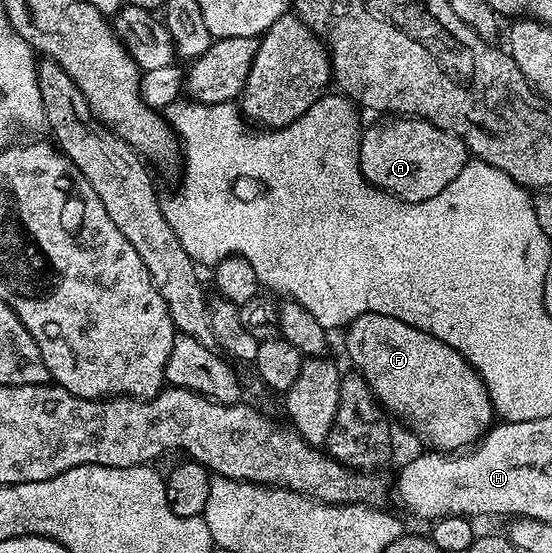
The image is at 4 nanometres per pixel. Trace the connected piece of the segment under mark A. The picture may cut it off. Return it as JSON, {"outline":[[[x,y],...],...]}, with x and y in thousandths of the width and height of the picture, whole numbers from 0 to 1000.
{"outline":[[[694,212],[688,222],[679,222],[672,231],[659,235],[650,248],[650,304],[654,313],[685,338],[688,345],[716,353],[737,367],[761,367],[777,363],[777,356],[792,356],[842,306],[850,291],[850,275],[839,253],[830,251],[821,241],[806,233],[792,233],[775,215],[748,215],[743,212]]]}

